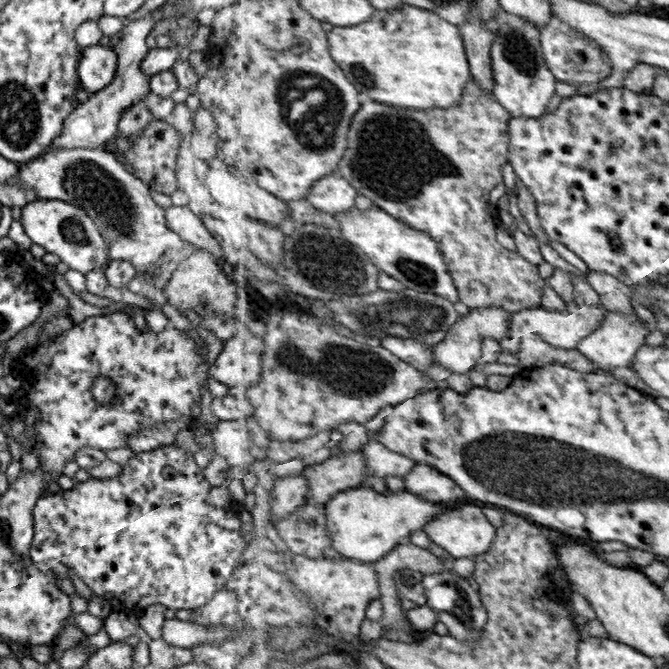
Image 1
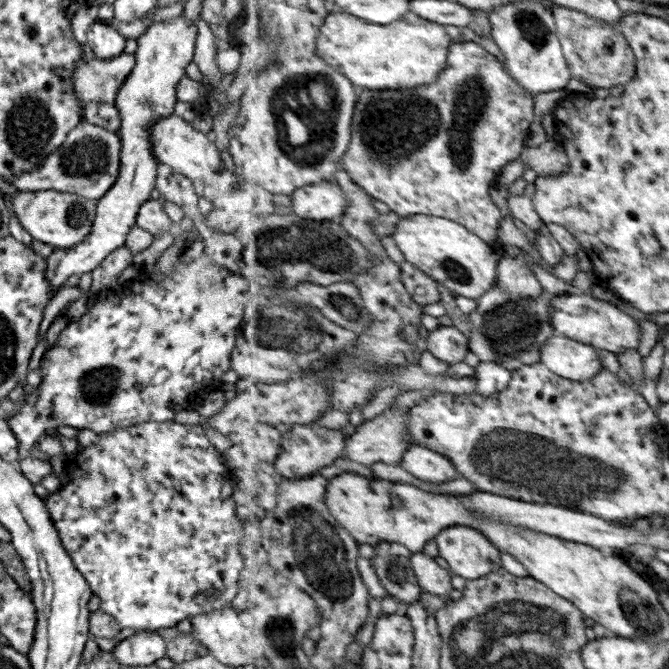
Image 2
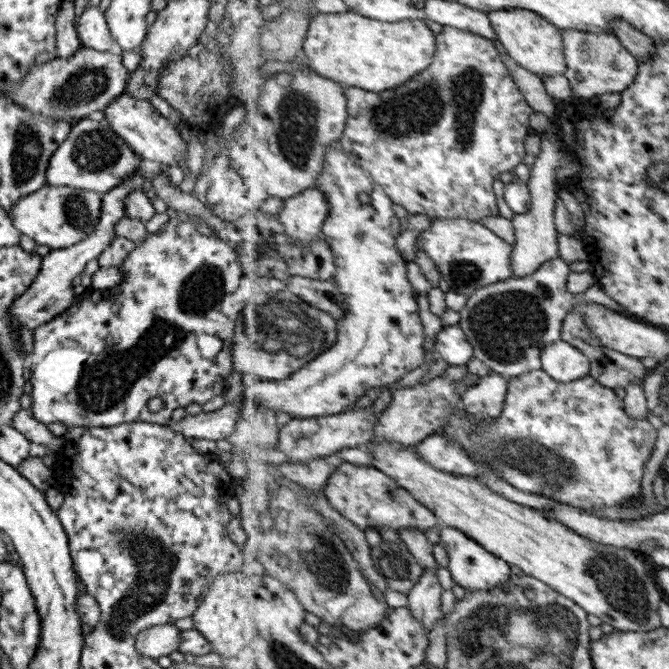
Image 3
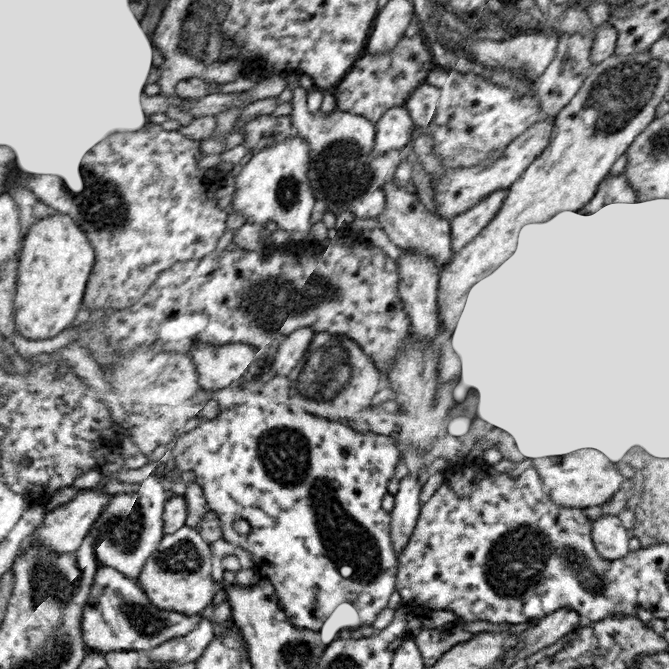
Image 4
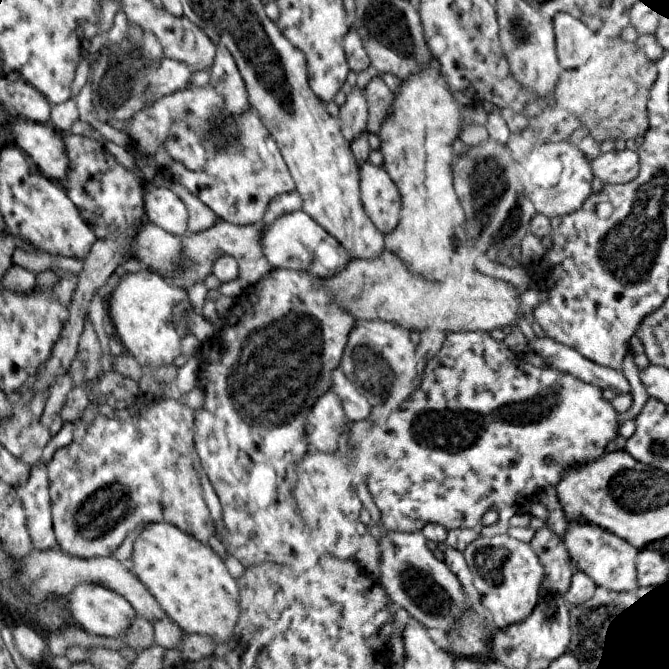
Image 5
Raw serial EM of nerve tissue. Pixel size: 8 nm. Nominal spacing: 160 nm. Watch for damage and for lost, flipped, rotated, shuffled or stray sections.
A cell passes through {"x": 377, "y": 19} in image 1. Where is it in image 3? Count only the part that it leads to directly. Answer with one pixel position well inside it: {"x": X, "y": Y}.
{"x": 374, "y": 56}

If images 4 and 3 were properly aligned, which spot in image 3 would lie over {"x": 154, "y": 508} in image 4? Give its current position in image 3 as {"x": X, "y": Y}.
{"x": 125, "y": 178}

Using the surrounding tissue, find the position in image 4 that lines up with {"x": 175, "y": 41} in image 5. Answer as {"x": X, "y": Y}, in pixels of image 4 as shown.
{"x": 560, "y": 74}

